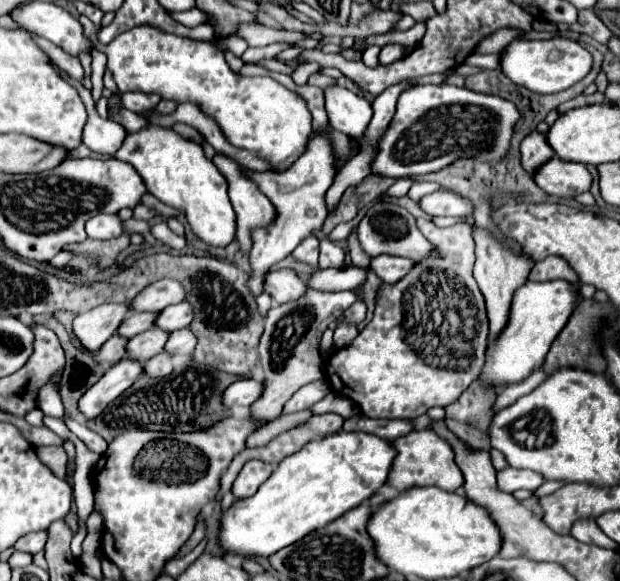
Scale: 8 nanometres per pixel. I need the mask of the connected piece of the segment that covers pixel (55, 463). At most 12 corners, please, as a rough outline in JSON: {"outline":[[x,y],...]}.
{"outline":[[41,450],[39,460],[67,480],[65,450]]}

